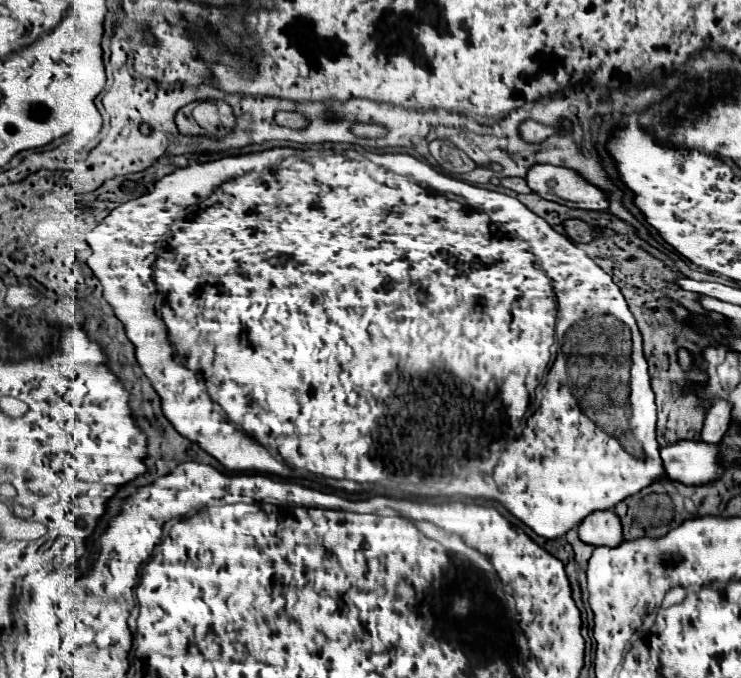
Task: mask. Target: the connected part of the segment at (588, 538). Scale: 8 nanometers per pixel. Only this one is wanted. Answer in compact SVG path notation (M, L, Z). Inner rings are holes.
M613 511L591 513L577 531L579 539L593 547L617 547L621 543L621 523Z

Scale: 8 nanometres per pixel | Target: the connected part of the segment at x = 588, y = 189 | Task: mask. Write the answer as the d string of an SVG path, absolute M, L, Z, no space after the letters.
M533 165L525 175L527 185L539 197L577 209L605 211L609 207L607 195L587 181L581 181L575 171L553 165Z

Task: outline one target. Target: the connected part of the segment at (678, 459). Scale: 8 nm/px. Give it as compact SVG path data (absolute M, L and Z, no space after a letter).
M679 441L677 445L669 445L661 449L665 477L671 481L679 481L683 485L703 485L717 479L725 469L719 459L719 445L709 445L705 441Z

